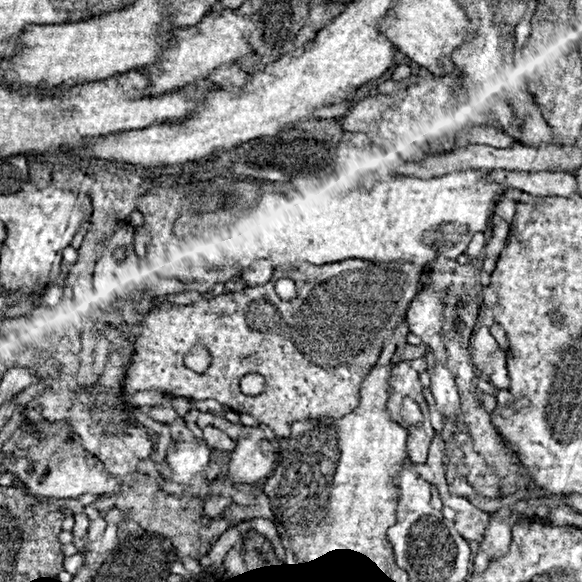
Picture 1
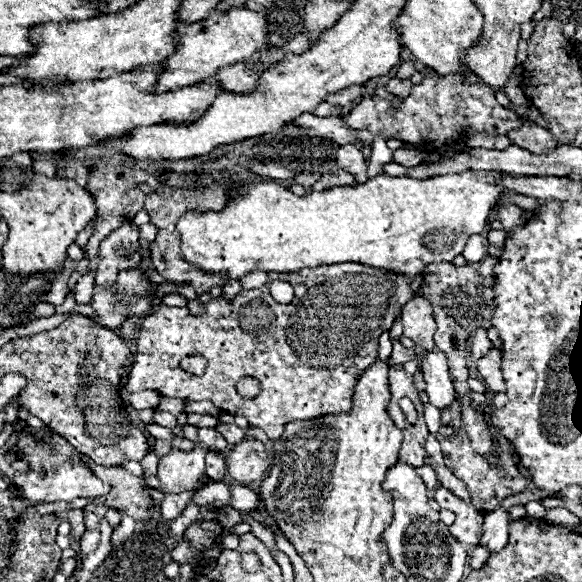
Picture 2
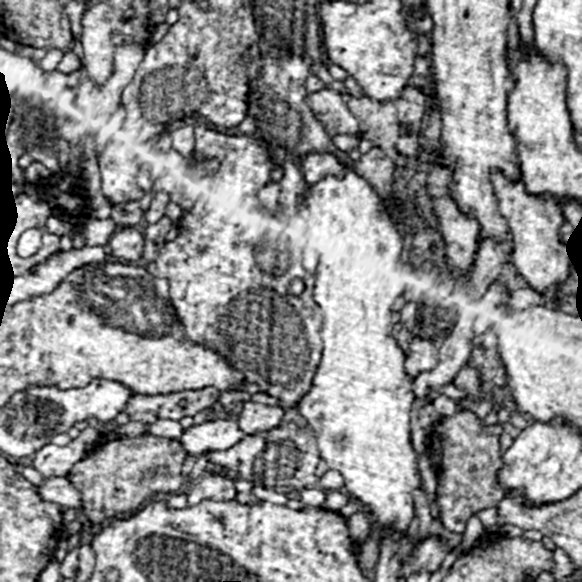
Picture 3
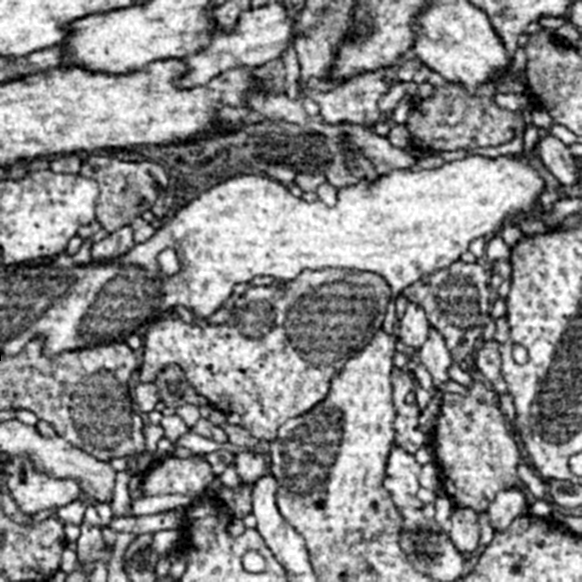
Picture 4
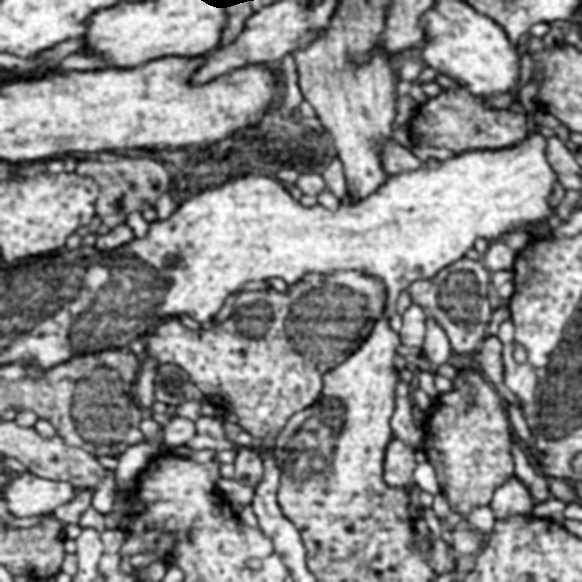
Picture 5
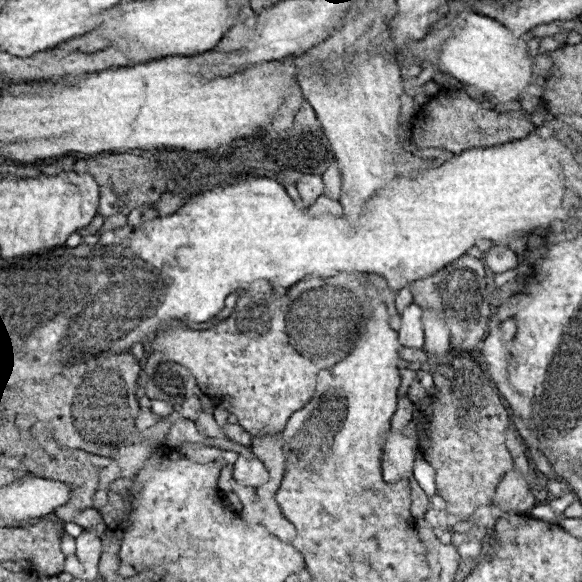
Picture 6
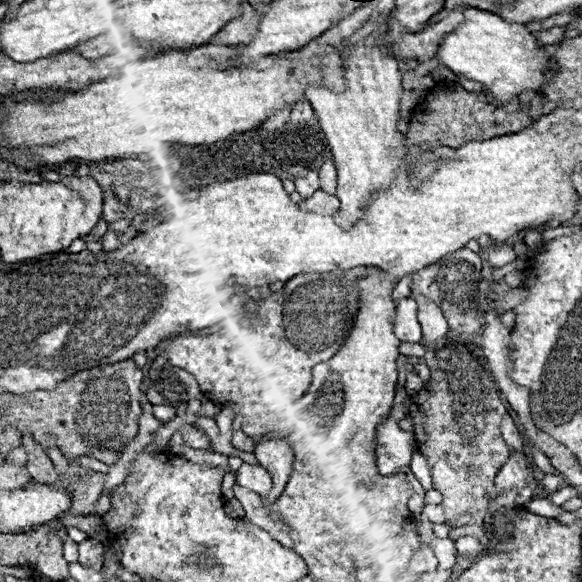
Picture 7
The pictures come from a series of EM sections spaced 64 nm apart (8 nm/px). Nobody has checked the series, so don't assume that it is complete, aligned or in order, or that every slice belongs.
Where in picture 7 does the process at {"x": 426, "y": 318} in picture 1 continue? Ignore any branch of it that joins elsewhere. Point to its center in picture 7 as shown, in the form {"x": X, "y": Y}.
{"x": 406, "y": 328}

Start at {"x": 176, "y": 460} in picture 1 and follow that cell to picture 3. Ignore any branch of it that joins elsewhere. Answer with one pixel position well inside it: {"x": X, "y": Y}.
{"x": 118, "y": 172}

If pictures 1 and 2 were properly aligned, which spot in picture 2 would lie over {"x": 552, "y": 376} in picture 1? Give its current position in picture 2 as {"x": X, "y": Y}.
{"x": 548, "y": 378}

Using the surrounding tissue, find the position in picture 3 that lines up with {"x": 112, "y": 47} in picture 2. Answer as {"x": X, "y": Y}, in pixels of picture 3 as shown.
{"x": 537, "y": 120}

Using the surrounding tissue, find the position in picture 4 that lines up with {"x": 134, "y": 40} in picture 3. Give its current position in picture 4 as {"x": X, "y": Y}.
{"x": 50, "y": 453}

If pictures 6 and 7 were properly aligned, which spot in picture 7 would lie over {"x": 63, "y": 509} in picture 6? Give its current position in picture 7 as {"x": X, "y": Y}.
{"x": 66, "y": 515}

